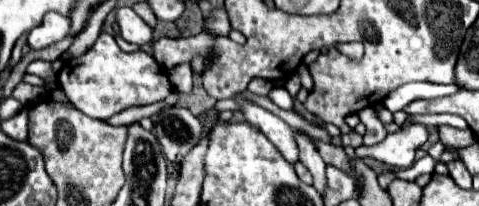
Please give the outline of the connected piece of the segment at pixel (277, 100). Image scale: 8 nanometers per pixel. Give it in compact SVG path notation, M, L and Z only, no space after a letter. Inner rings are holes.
M274 88L270 94L268 94L268 98L276 104L276 106L280 106L280 108L284 108L284 110L292 110L292 96L288 94L288 90L286 88Z

